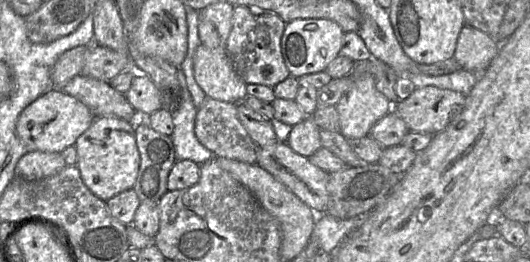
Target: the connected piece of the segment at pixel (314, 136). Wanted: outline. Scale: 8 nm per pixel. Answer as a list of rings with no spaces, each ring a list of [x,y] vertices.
[[[306,115],[300,123],[289,130],[286,143],[296,153],[310,157],[322,147],[320,130],[312,115]]]

